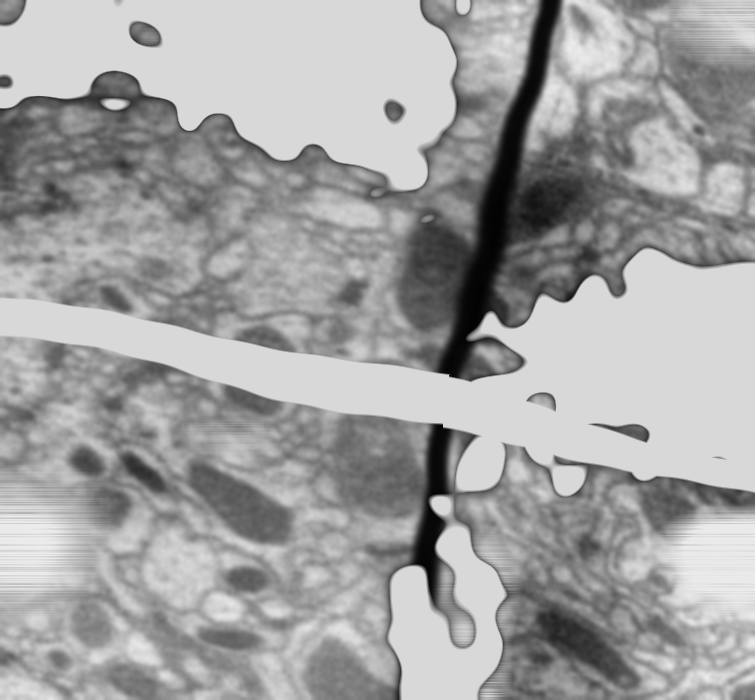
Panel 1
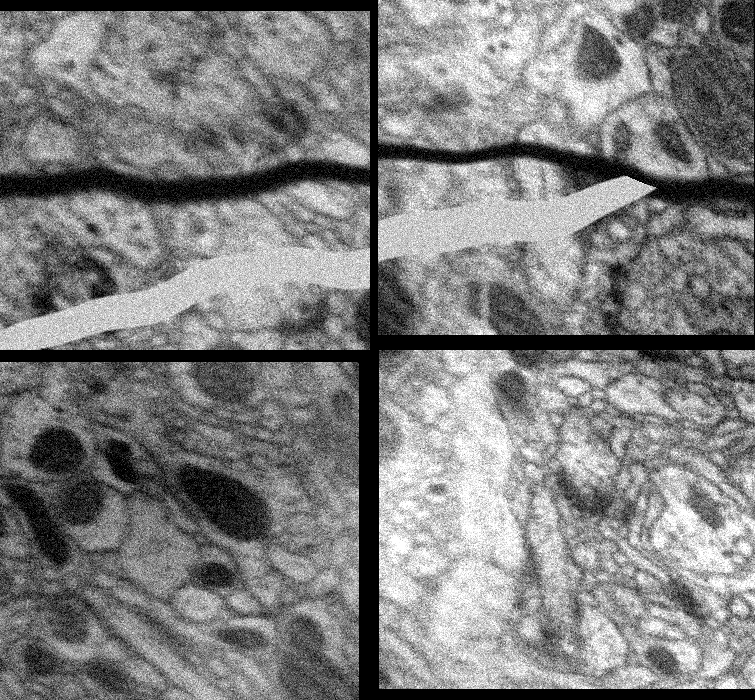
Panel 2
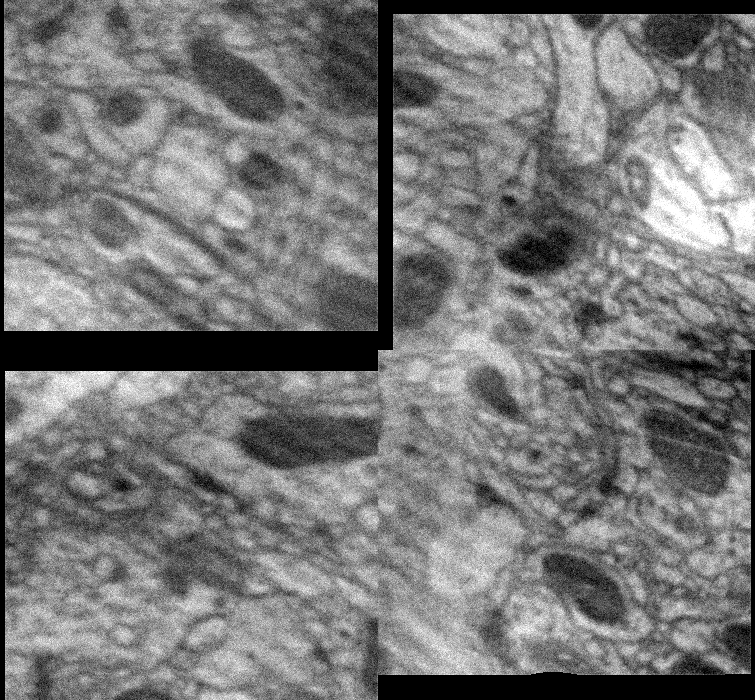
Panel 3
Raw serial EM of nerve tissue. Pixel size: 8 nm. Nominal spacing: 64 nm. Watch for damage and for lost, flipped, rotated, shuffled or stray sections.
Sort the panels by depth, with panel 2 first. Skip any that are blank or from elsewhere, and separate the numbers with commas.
2, 1, 3

